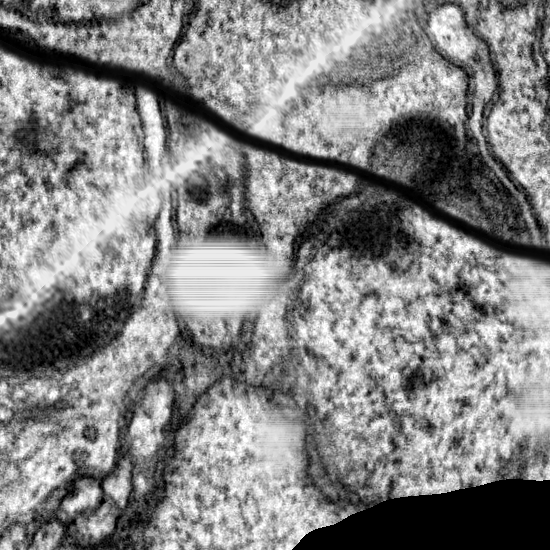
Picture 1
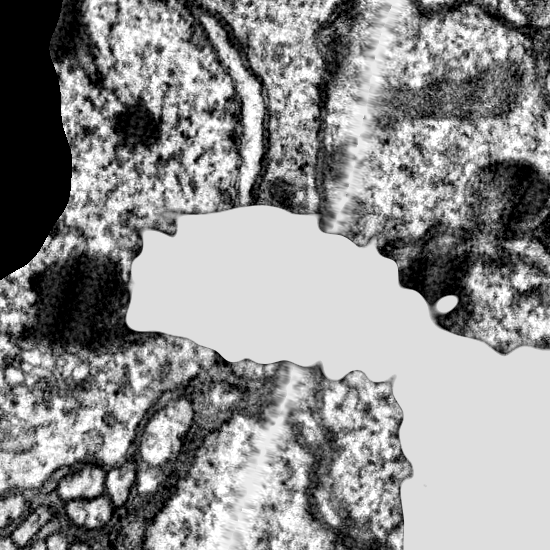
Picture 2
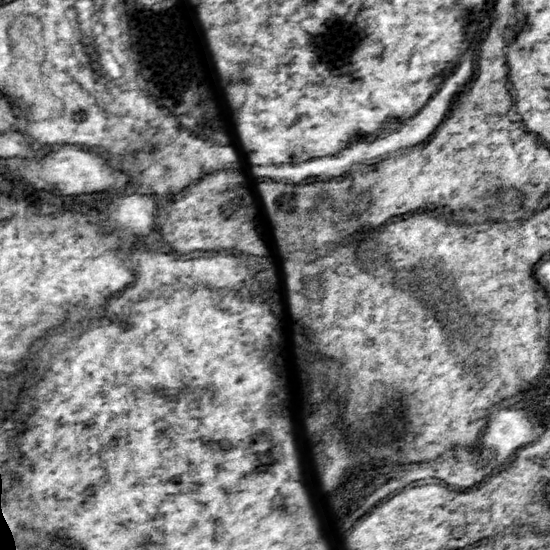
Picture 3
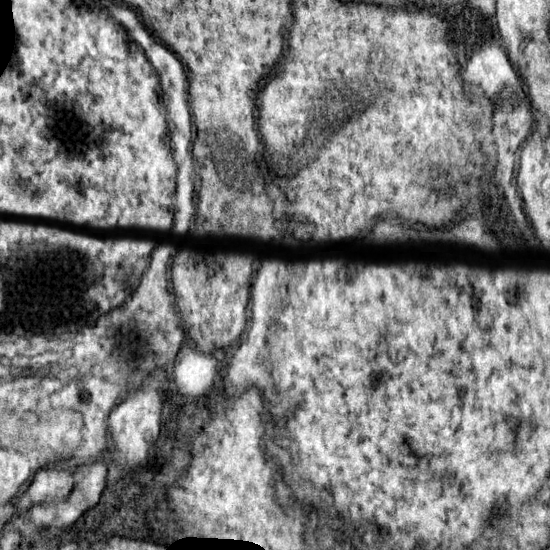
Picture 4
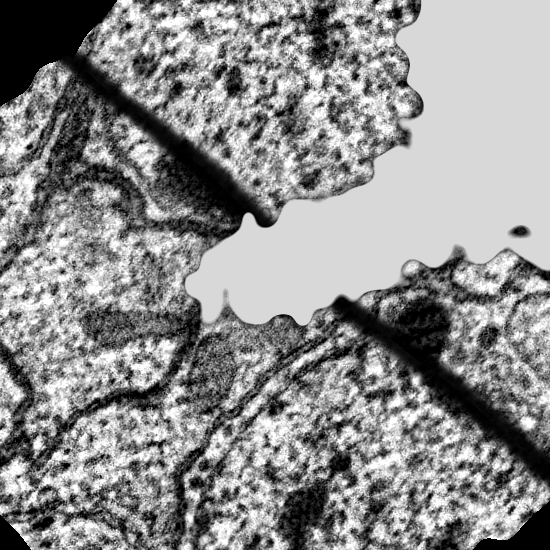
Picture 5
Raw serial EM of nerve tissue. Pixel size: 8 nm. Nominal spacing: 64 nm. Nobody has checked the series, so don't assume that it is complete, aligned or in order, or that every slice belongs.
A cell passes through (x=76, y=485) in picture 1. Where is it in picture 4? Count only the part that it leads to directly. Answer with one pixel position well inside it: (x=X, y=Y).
(x=54, y=484)

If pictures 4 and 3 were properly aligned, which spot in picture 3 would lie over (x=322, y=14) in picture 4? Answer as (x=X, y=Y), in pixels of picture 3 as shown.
(x=515, y=256)

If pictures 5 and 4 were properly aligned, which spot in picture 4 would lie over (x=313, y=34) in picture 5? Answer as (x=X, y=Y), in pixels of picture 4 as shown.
(x=424, y=455)

